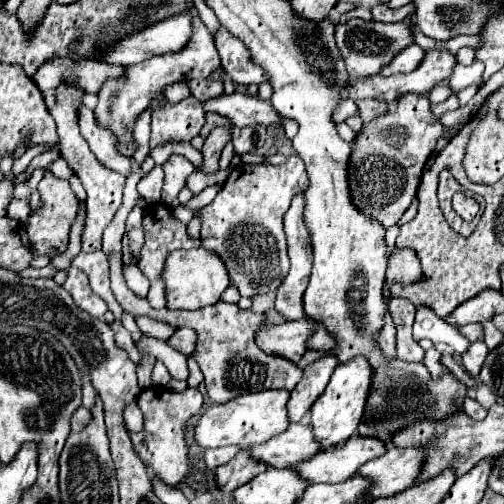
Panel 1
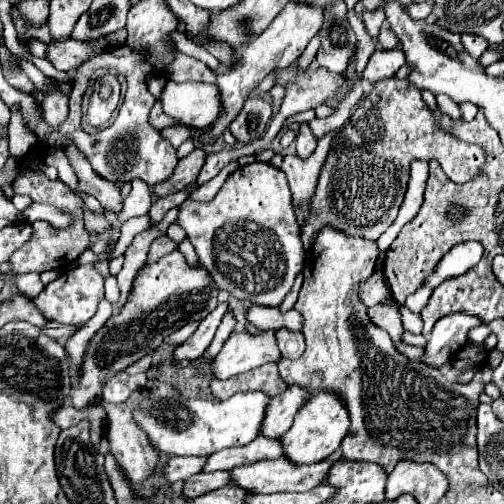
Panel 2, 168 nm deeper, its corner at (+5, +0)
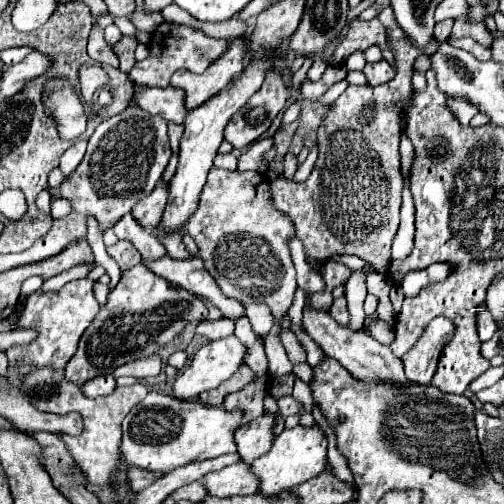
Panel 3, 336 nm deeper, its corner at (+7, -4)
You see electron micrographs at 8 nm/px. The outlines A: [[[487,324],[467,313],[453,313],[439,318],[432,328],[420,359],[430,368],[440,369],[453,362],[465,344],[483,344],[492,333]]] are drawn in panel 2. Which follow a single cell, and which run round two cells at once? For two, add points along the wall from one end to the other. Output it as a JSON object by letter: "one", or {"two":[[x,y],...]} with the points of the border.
{"A":{"two":[[482,324],[478,324],[465,335],[466,343]]}}

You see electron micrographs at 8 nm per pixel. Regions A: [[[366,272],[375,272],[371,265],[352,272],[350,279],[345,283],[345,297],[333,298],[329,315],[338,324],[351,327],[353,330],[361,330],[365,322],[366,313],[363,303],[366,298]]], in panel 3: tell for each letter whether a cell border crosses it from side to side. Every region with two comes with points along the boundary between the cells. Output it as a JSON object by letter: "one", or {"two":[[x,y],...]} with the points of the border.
{"A":{"two":[[345,297],[346,308],[350,315],[349,326]]}}

